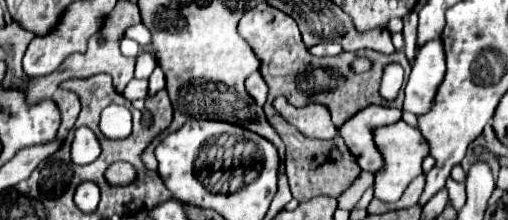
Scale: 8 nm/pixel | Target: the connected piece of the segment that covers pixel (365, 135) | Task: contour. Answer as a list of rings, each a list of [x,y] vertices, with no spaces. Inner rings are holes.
[[[367,106],[359,114],[355,114],[349,122],[341,126],[341,136],[349,146],[351,154],[357,158],[363,170],[381,172],[385,160],[377,146],[373,146],[373,130],[385,124],[395,124],[401,120],[403,112],[397,108],[383,108],[383,106]]]

